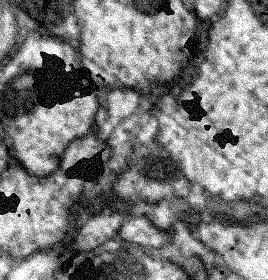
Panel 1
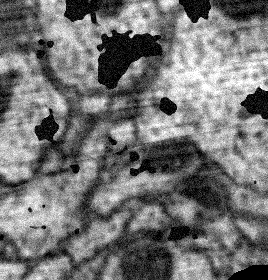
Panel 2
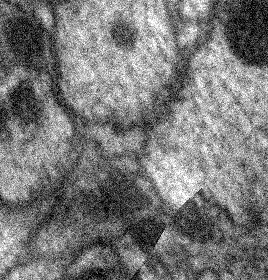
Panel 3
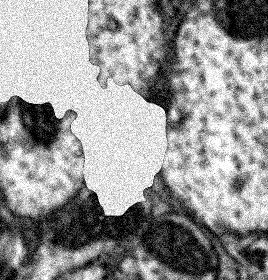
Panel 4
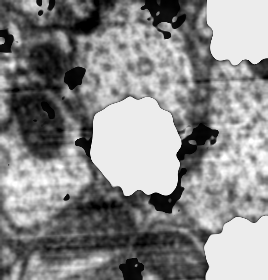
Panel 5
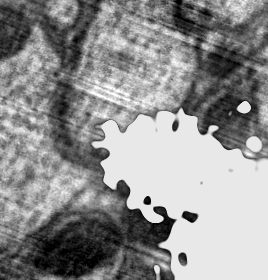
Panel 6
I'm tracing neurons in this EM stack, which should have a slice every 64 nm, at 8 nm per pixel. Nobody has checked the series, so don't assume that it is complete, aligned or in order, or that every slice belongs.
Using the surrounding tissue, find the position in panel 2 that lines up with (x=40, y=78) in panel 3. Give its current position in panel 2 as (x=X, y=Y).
(x=30, y=59)

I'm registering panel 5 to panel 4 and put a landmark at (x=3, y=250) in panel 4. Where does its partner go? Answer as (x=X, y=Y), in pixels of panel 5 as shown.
(x=0, y=253)

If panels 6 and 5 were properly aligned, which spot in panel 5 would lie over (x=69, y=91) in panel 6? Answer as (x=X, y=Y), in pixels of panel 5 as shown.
(x=200, y=106)

